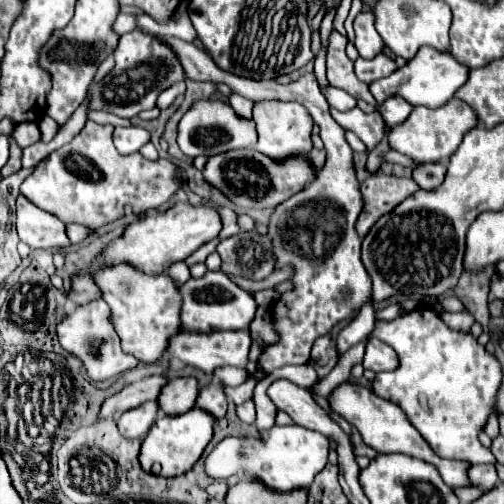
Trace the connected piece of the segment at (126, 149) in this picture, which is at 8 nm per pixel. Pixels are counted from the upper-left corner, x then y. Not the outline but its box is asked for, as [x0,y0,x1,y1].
[113,125,149,155]

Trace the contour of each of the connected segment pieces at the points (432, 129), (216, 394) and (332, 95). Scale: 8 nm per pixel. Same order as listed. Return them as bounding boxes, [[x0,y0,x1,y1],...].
[[389,99,479,163],[195,381,227,419],[321,85,357,111]]

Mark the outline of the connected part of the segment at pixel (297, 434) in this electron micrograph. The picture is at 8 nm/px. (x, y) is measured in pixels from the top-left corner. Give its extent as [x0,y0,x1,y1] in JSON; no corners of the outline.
[205,425,331,491]

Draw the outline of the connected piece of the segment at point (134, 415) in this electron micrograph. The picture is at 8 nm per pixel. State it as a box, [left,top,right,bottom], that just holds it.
[119,401,159,439]

